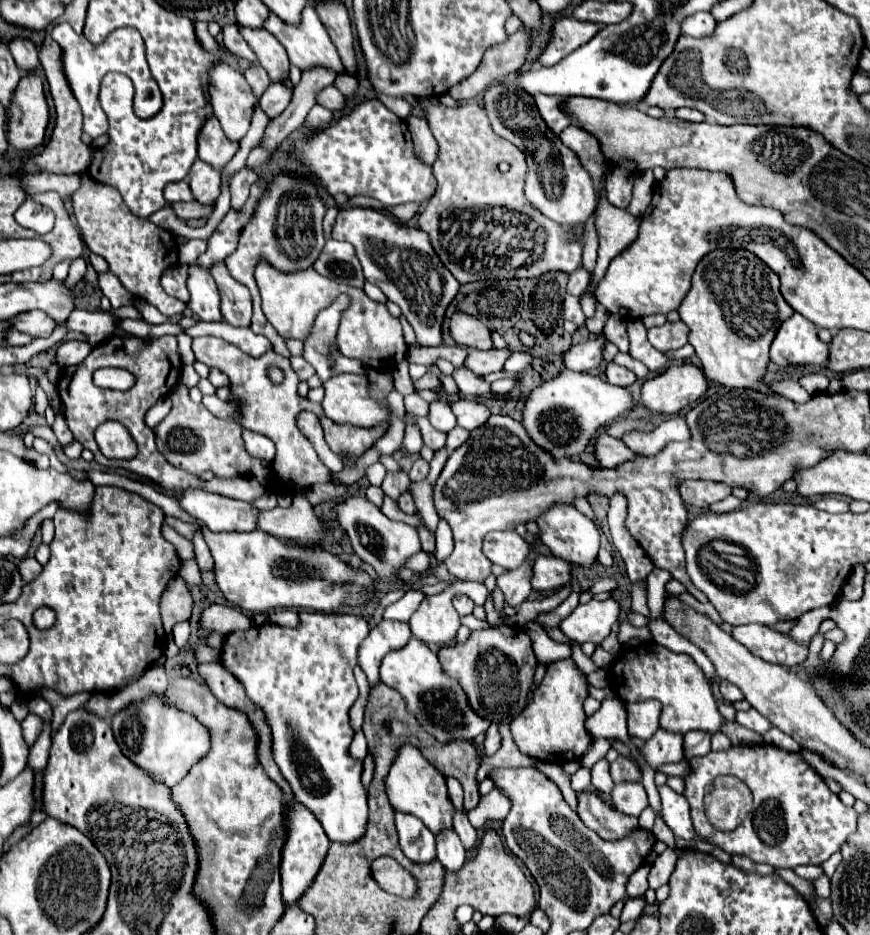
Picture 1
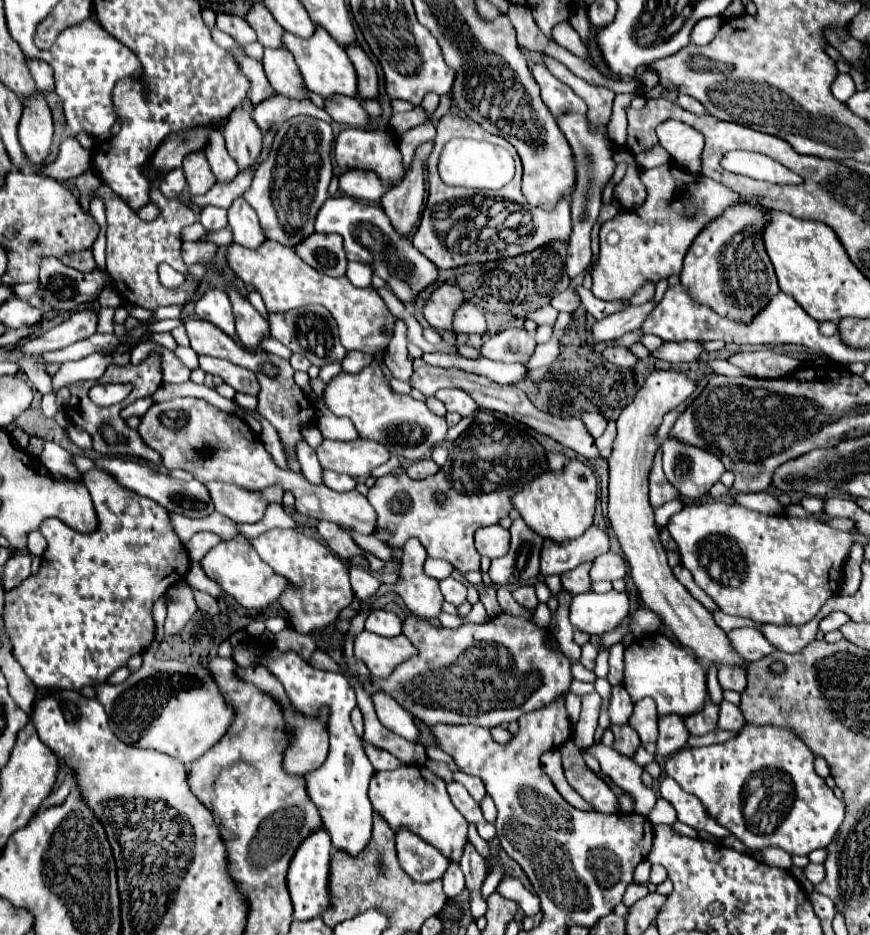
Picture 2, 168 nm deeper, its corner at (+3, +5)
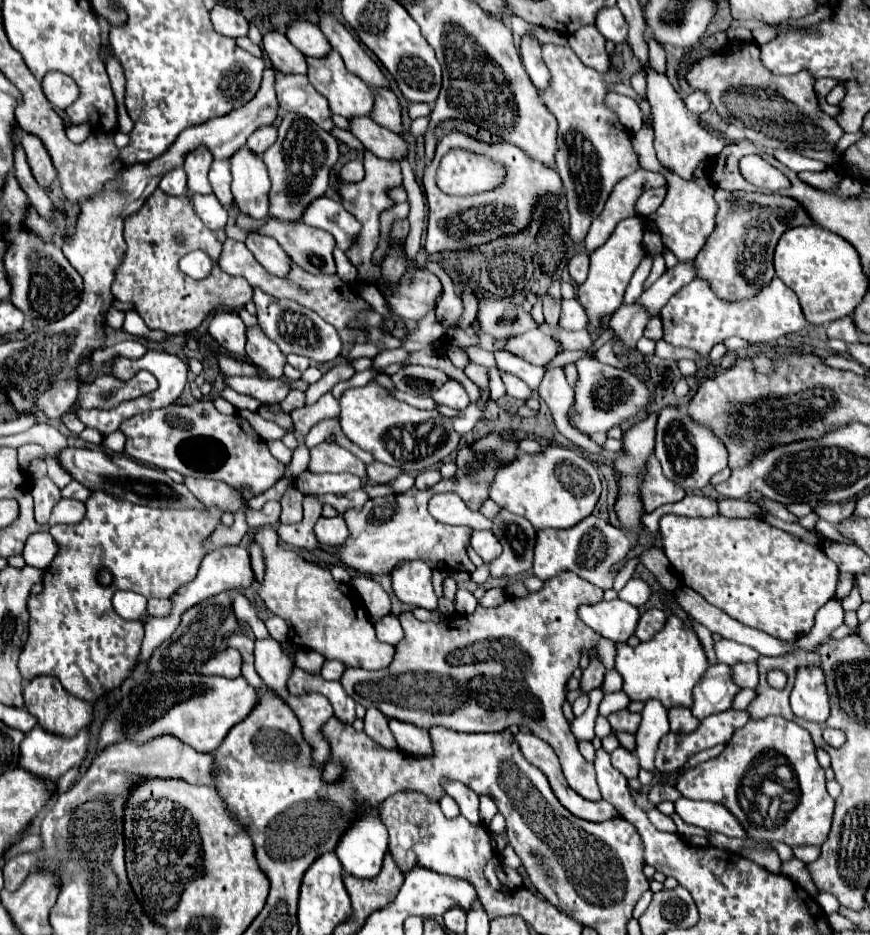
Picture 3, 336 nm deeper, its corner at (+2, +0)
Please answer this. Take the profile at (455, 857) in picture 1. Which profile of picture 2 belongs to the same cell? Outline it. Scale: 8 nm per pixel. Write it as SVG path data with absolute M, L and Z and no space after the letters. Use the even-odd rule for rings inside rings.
M451 861L445 877L443 877L443 891L445 891L445 897L449 901L453 901L461 891L465 889L465 881L463 881L463 873L459 869L457 863Z

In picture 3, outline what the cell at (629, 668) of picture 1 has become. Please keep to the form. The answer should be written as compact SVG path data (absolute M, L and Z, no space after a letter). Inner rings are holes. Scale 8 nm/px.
M670 616L666 626L648 642L640 642L638 646L618 644L616 656L616 670L624 678L624 692L632 702L646 702L646 700L660 700L666 710L674 706L692 706L692 688L700 682L706 674L708 662L700 640L694 630L686 630L680 618Z

